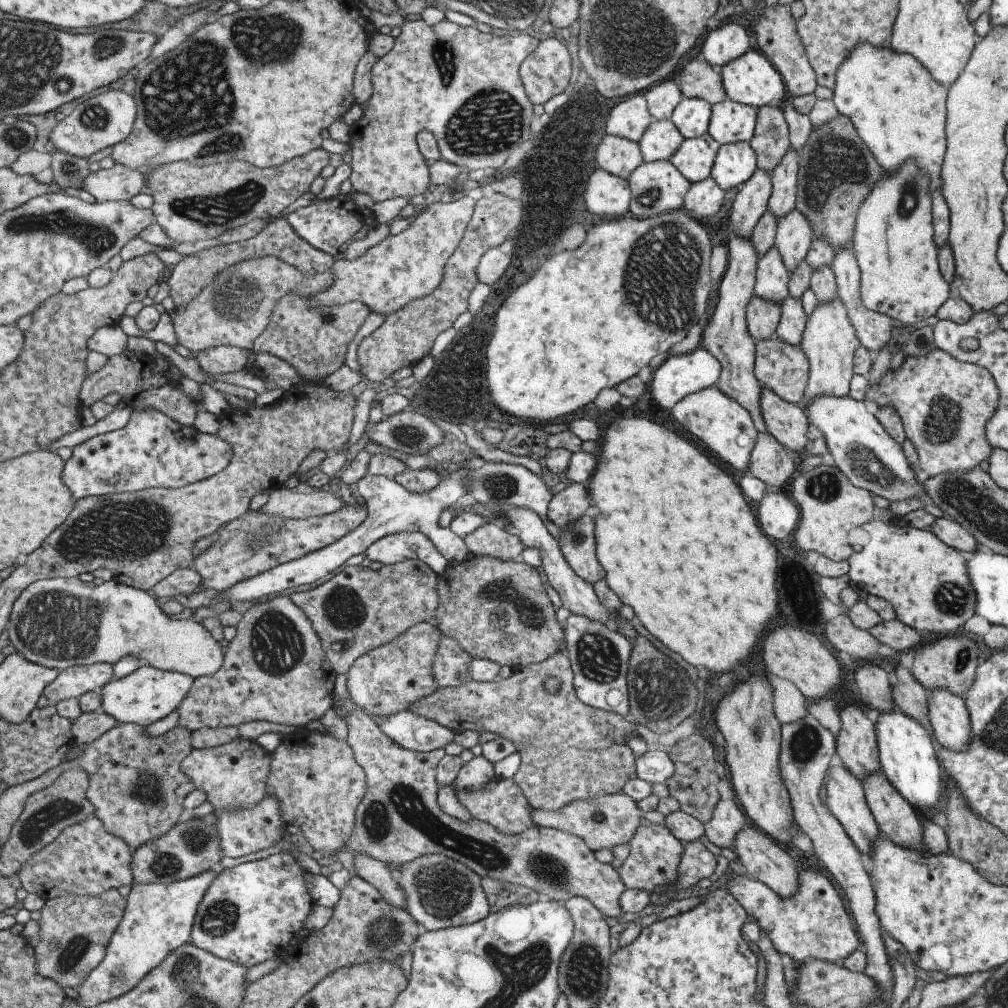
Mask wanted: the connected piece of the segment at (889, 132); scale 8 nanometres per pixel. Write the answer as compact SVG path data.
M859 41L858 45L854 46L854 49L850 50L850 53L844 58L842 63L839 63L838 69L835 73L834 85L832 86L831 102L835 106L836 111L839 115L846 116L851 124L855 127L859 138L864 142L864 145L869 149L869 152L875 157L877 164L880 166L883 173L894 173L895 169L898 169L899 165L902 165L903 161L913 160L916 165L920 166L930 178L930 196L935 189L940 188L940 166L942 165L942 160L944 157L944 152L946 151L946 136L944 129L944 122L946 119L946 94L947 86L941 83L935 82L931 75L925 70L925 67L911 55L907 53L897 53L896 50L885 47L876 47L869 45L866 42Z

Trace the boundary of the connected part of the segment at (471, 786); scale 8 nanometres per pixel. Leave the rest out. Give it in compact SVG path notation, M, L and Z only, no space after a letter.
M481 755L463 763L450 786L460 791L479 791L495 780L493 763Z

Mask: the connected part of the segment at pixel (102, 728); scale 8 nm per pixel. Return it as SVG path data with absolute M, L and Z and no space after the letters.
M104 710L82 713L74 720L74 740L77 744L91 745L112 728L119 726L118 720Z

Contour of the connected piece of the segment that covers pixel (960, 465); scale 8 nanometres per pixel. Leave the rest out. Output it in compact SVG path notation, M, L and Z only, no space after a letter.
M935 347L933 350L930 350L925 356L918 357L904 357L903 362L896 368L891 370L891 368L885 371L885 374L872 385L867 385L864 398L867 400L873 400L877 404L878 408L888 407L891 409L901 421L902 429L904 432L904 438L910 442L912 449L916 452L918 458L918 468L926 472L929 476L936 475L943 471L966 471L970 468L973 468L981 460L988 458L988 454L992 449L984 437L984 426L987 422L987 419L994 413L995 407L998 404L998 390L995 386L992 376L985 370L985 368L980 367L979 365L973 363L966 363L956 358L953 358L948 352L941 350L940 348Z

